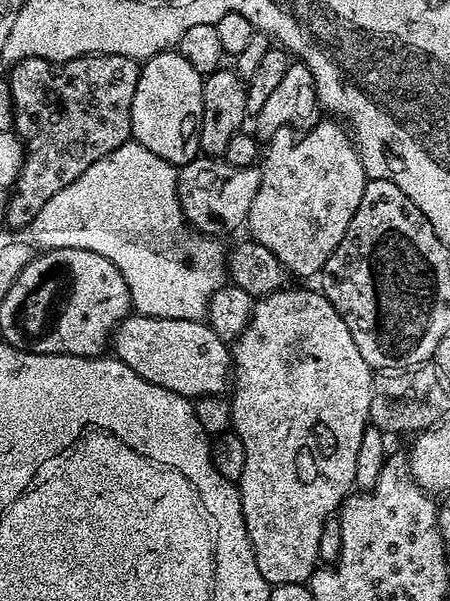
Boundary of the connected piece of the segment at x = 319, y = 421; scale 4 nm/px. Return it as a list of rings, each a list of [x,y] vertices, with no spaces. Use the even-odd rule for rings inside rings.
[[[283,289],[259,298],[254,304],[254,312],[250,314],[244,333],[232,343],[232,391],[230,400],[230,422],[233,434],[238,434],[242,442],[242,476],[236,479],[240,505],[244,513],[244,525],[248,529],[248,537],[252,541],[254,560],[260,569],[260,577],[271,585],[279,583],[306,583],[319,566],[318,550],[320,535],[327,518],[333,516],[341,508],[344,500],[351,494],[356,477],[356,453],[360,450],[360,437],[364,437],[370,423],[370,398],[372,397],[372,381],[375,372],[360,357],[360,349],[356,349],[356,341],[352,341],[352,333],[348,333],[348,325],[336,313],[334,306],[326,300],[321,290],[290,291]]]

